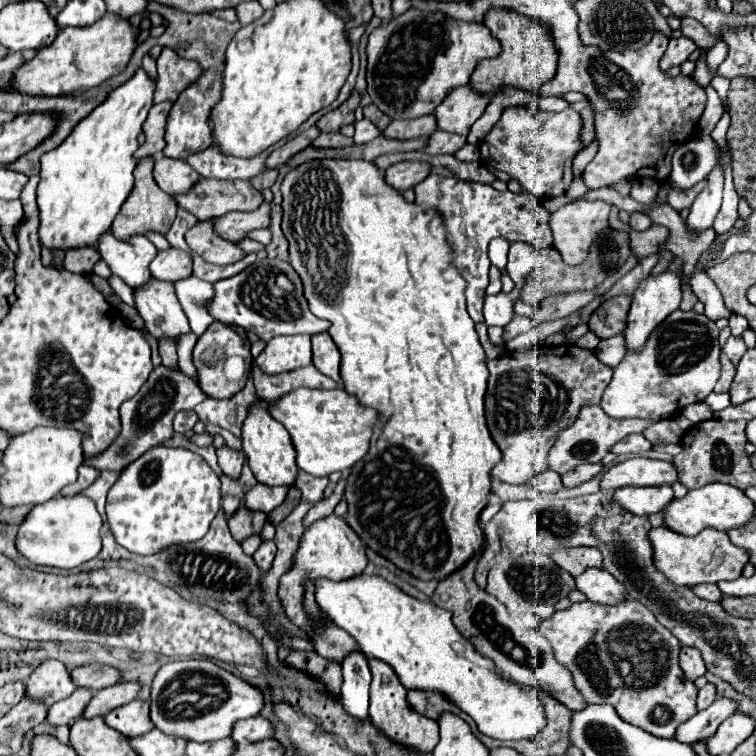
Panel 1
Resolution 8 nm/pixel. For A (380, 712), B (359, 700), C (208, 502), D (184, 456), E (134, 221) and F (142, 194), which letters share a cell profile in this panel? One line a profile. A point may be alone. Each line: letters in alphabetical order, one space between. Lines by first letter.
A
B
C D
E F

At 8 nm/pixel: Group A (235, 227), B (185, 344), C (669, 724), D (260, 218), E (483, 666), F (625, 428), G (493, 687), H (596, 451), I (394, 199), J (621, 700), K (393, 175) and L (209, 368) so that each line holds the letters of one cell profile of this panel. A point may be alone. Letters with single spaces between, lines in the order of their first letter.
A D
B
C J
E G
F H
I
K
L

